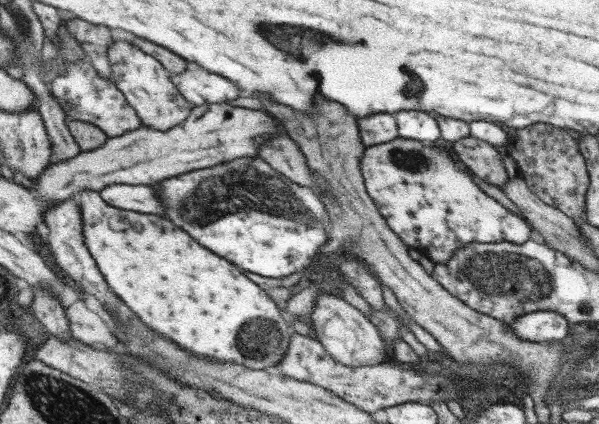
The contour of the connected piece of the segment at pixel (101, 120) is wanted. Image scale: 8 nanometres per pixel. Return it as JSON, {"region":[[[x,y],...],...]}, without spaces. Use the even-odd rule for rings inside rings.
{"region":[[[61,58],[65,72],[56,74],[50,82],[49,90],[64,112],[66,121],[81,120],[94,124],[107,137],[115,137],[136,130],[142,124],[136,112],[128,106],[124,95],[115,87],[112,80],[100,78],[86,58],[80,58],[76,64],[68,64]]]}

